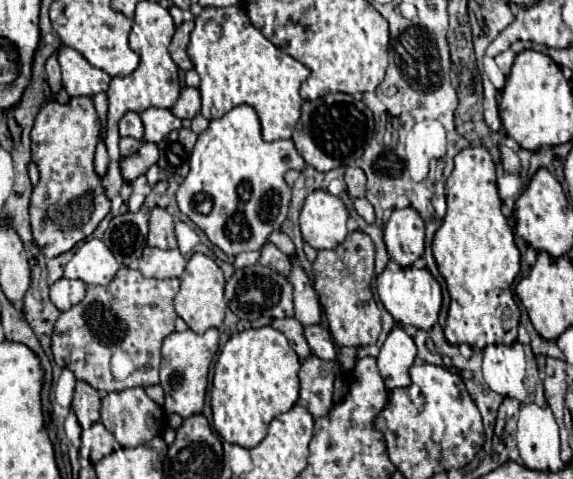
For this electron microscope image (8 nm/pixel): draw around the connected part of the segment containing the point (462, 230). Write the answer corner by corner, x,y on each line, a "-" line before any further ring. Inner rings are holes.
468,146
454,158
454,170
446,178
446,200
448,212
442,226
434,234
432,252
440,274
446,280
450,294
450,308
444,326
444,336
450,344
470,344
484,348
488,344
512,344
520,320
518,304
512,296
512,282
520,272
520,252
514,244
514,234
508,228
506,216
502,214
502,200
496,190
496,168
490,152
484,146

